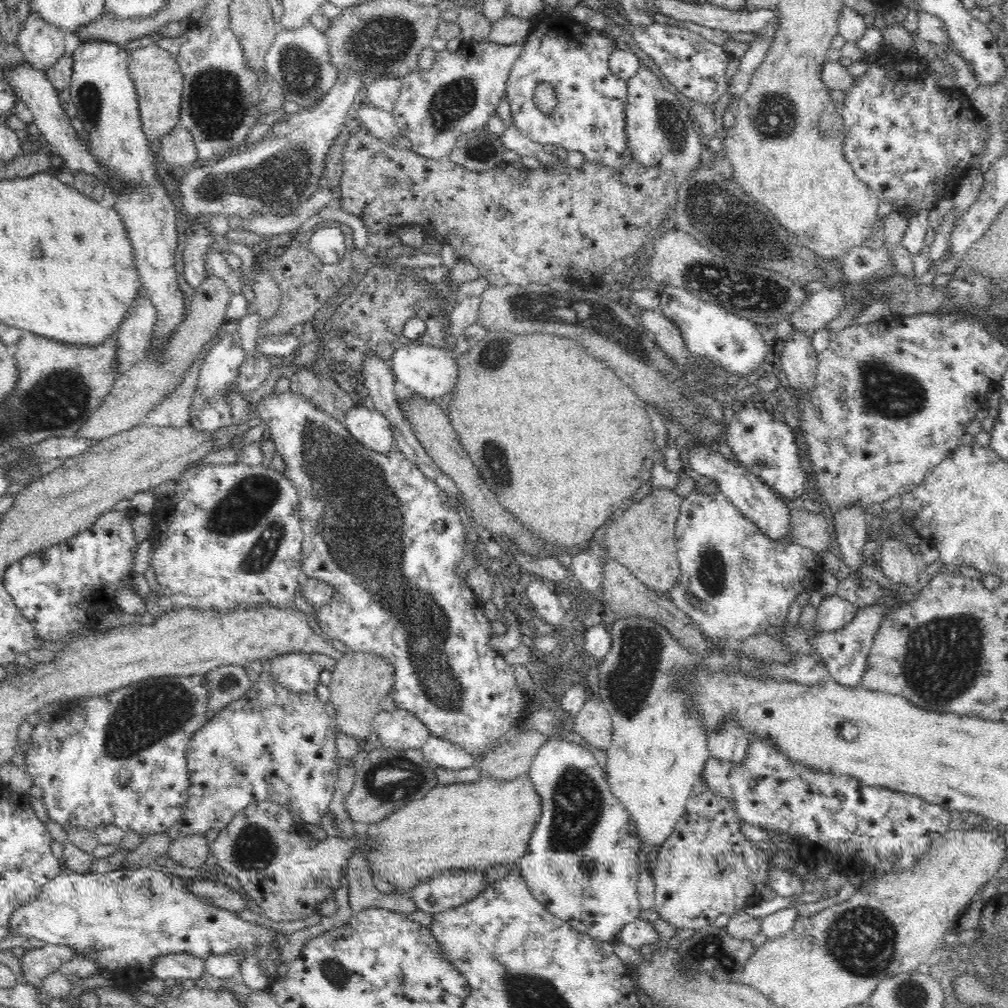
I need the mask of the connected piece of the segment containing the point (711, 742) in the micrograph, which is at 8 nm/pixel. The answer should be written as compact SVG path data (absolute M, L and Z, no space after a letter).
M735 720L720 724L716 732L707 734L709 755L720 760L728 760L734 765L741 765L749 745L746 730Z

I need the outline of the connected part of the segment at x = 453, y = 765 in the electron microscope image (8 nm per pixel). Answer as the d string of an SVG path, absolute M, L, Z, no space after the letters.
M430 735L421 748L425 762L433 762L442 768L460 770L477 764L477 758L468 754L460 745L445 738Z

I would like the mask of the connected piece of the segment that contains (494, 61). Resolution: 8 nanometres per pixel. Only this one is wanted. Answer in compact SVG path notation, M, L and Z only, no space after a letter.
M488 40L462 42L457 51L448 49L436 54L436 62L430 70L418 69L403 76L400 96L396 101L393 117L403 136L411 142L410 151L432 160L448 160L450 151L456 146L456 140L465 135L472 140L472 132L486 127L490 116L496 113L500 100L507 91L507 80L511 68L524 52L524 43L496 44Z

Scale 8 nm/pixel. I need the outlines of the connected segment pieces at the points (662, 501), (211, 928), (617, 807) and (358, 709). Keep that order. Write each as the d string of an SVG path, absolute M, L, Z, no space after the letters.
M652 488L649 495L634 502L632 506L625 506L606 525L606 534L603 541L604 549L611 558L623 564L642 584L657 594L667 595L668 591L676 584L680 574L680 565L677 560L675 545L675 526L679 517L681 497L675 489Z
M64 866L58 876L43 886L40 896L15 908L9 920L10 935L38 939L46 944L68 945L76 949L76 954L91 958L99 969L110 974L117 988L124 990L138 987L153 978L152 963L160 955L186 952L205 959L207 956L273 944L278 931L244 921L235 912L198 898L185 889L184 881L178 875L168 875L149 867L93 874L74 872Z
M566 738L548 739L542 748L537 752L534 757L528 772L532 785L536 789L536 793L540 796L541 815L539 823L532 831L528 848L524 851L524 854L518 860L518 871L523 876L525 883L531 890L532 896L544 905L544 908L548 909L548 912L556 915L560 920L571 923L574 930L577 932L589 935L590 937L597 939L598 941L615 941L620 932L622 932L623 926L630 924L633 920L636 920L640 914L641 908L639 903L639 896L637 891L638 877L640 876L640 868L638 867L638 852L640 852L640 837L638 837L638 831L636 831L636 825L631 820L626 807L622 805L622 802L614 796L611 792L608 779L606 778L606 771L602 770L596 761L596 758L592 753L582 747L576 742L568 741Z
M348 651L342 654L330 682L330 703L336 712L335 725L342 733L361 743L371 735L372 720L380 712L378 706L394 686L394 667L378 654Z

